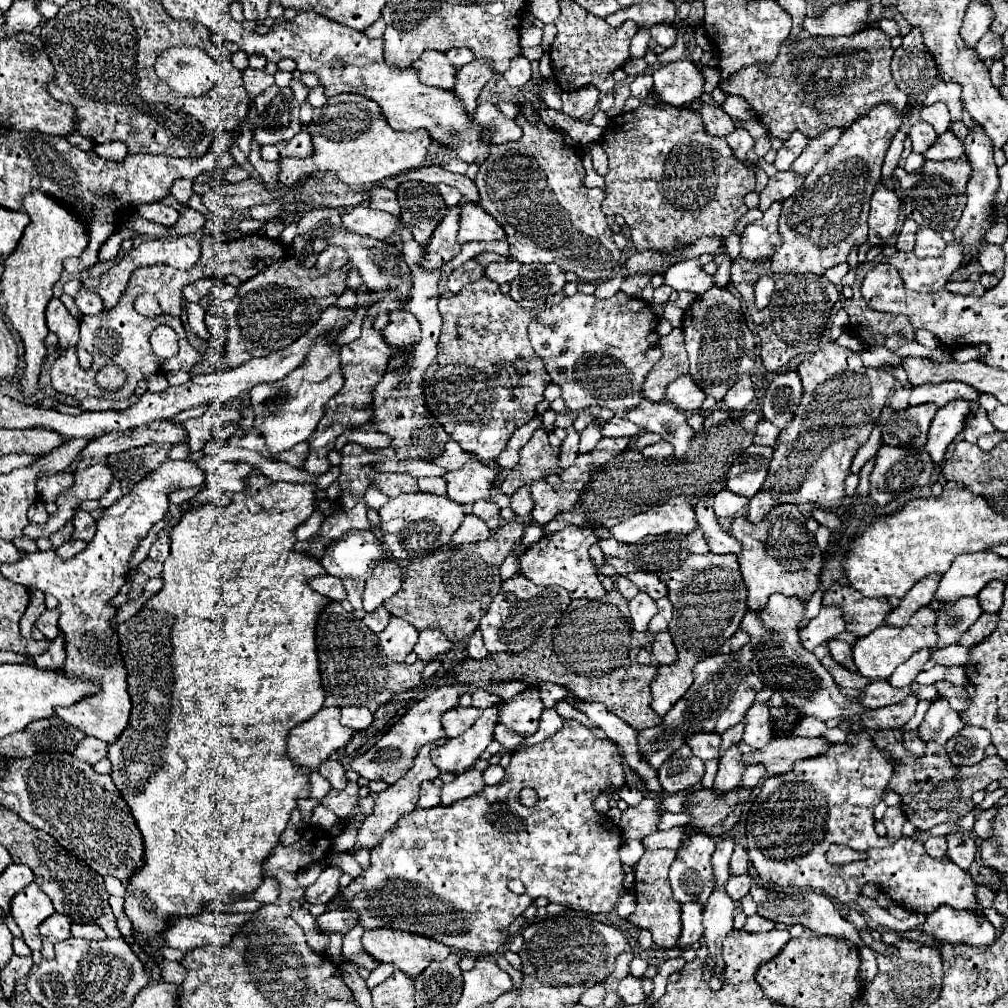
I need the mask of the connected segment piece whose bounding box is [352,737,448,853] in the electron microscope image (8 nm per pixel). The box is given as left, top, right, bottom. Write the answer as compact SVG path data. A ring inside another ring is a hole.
M442 737L440 741L436 741L436 743L426 745L424 749L420 749L420 753L418 753L418 757L416 757L416 761L414 761L414 767L412 767L402 779L398 779L390 789L378 793L374 811L364 819L362 827L358 829L356 845L354 845L352 853L358 853L360 849L374 849L374 845L378 845L378 841L382 841L382 835L384 835L384 833L386 833L386 831L388 831L400 817L404 817L406 813L412 813L412 811L416 809L416 803L418 803L418 791L420 791L418 785L420 785L424 779L434 779L434 777L440 775L440 771L438 771L438 769L434 767L434 763L430 761L430 749L442 745L446 739L448 739L448 737Z

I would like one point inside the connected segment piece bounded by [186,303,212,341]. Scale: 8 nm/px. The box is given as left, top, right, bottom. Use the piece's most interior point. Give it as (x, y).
(195, 313)

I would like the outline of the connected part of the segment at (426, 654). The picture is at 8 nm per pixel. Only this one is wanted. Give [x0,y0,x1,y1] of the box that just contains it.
[414,629,452,661]

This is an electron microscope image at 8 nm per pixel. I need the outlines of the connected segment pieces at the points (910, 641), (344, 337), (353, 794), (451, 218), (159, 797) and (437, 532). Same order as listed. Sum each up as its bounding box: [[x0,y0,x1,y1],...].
[[852,607,938,681],[336,308,366,346],[322,781,358,817],[422,205,460,269],[108,469,330,985],[378,493,466,559]]

